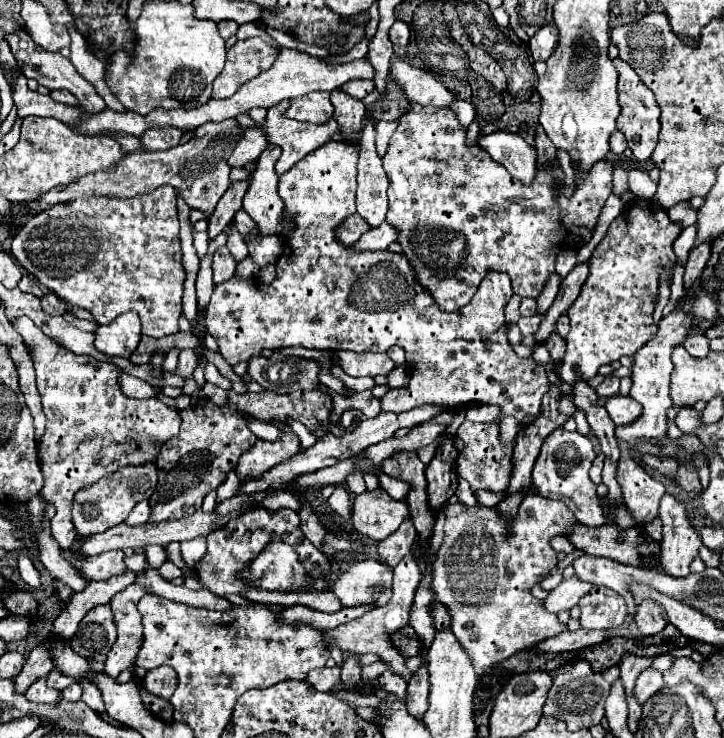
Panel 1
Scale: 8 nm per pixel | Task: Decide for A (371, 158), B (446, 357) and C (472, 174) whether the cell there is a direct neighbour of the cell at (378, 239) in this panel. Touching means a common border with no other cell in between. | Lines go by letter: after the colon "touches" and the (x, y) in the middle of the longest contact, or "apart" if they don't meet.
A: touches (378, 226)
B: touches (367, 250)
C: touches (392, 227)

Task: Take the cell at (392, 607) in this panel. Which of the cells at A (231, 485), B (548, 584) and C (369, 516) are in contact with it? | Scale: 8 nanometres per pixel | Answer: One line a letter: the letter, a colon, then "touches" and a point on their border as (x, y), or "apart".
A: apart
B: apart
C: apart

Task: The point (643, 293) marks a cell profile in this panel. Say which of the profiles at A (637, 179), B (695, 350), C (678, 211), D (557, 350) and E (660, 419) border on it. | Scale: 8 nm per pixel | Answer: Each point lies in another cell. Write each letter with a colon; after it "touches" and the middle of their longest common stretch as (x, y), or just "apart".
A: touches (643, 198)
B: apart
C: touches (674, 220)
D: touches (563, 355)
E: touches (647, 341)

